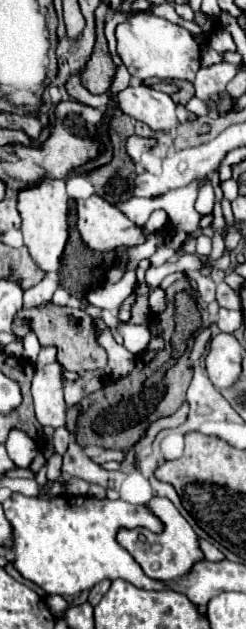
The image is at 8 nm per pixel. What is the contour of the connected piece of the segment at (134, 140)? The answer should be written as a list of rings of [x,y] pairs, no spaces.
[[[132,136],[132,138],[128,138],[128,146],[126,146],[126,148],[128,148],[130,158],[138,164],[142,152],[146,152],[150,146],[152,146],[152,140],[148,140],[148,138],[140,138],[140,136]]]

